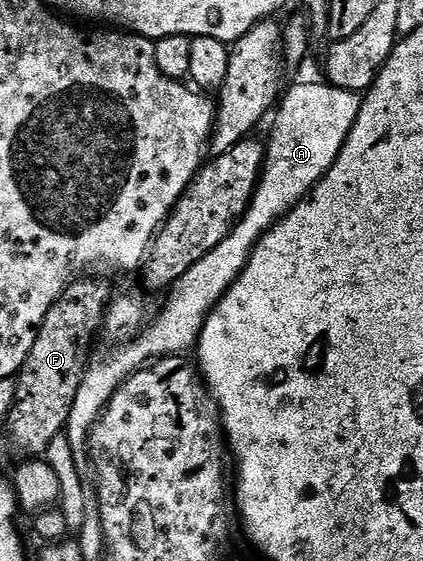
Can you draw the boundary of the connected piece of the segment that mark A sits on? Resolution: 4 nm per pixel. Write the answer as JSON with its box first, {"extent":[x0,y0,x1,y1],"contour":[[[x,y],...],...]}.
{"extent":[64,83,359,470],"contour":[[[329,83],[298,84],[290,93],[287,91],[277,105],[278,117],[274,120],[274,129],[270,132],[270,141],[264,144],[265,159],[254,195],[237,224],[222,242],[193,264],[181,278],[169,289],[166,309],[141,329],[139,340],[122,342],[119,348],[111,350],[107,356],[87,367],[86,375],[80,382],[72,414],[68,418],[64,435],[70,440],[75,465],[79,470],[91,467],[90,431],[113,398],[119,386],[138,369],[147,367],[164,356],[185,353],[186,347],[197,341],[202,330],[202,322],[209,315],[219,297],[231,288],[241,274],[255,244],[270,228],[273,228],[290,209],[301,204],[310,195],[310,189],[322,179],[323,174],[332,166],[338,156],[338,148],[329,148],[326,143],[330,136],[341,137],[349,132],[358,117],[359,97],[353,92],[345,92]]]}

